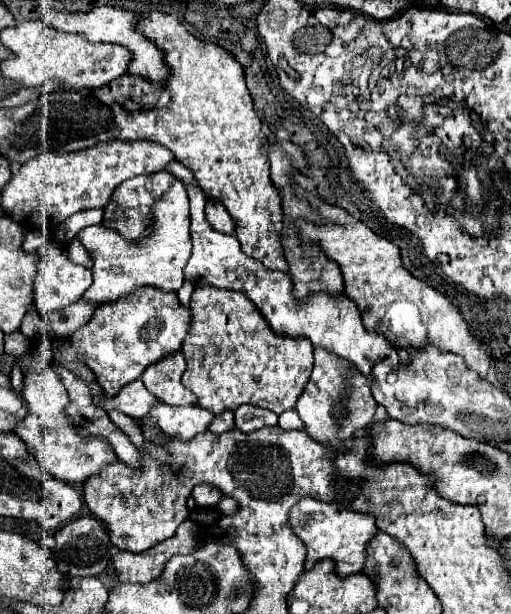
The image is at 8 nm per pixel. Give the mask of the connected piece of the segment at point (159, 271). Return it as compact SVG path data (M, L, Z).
M174 181L170 191L162 195L162 199L152 207L154 215L154 233L140 241L130 243L122 239L118 233L110 231L104 225L92 225L80 231L78 239L86 245L88 253L94 257L92 277L94 283L82 295L80 301L92 305L106 305L116 303L118 299L136 293L142 287L156 287L160 291L178 291L184 283L182 267L190 257L192 243L190 243L190 215L188 215L188 195L180 181Z

